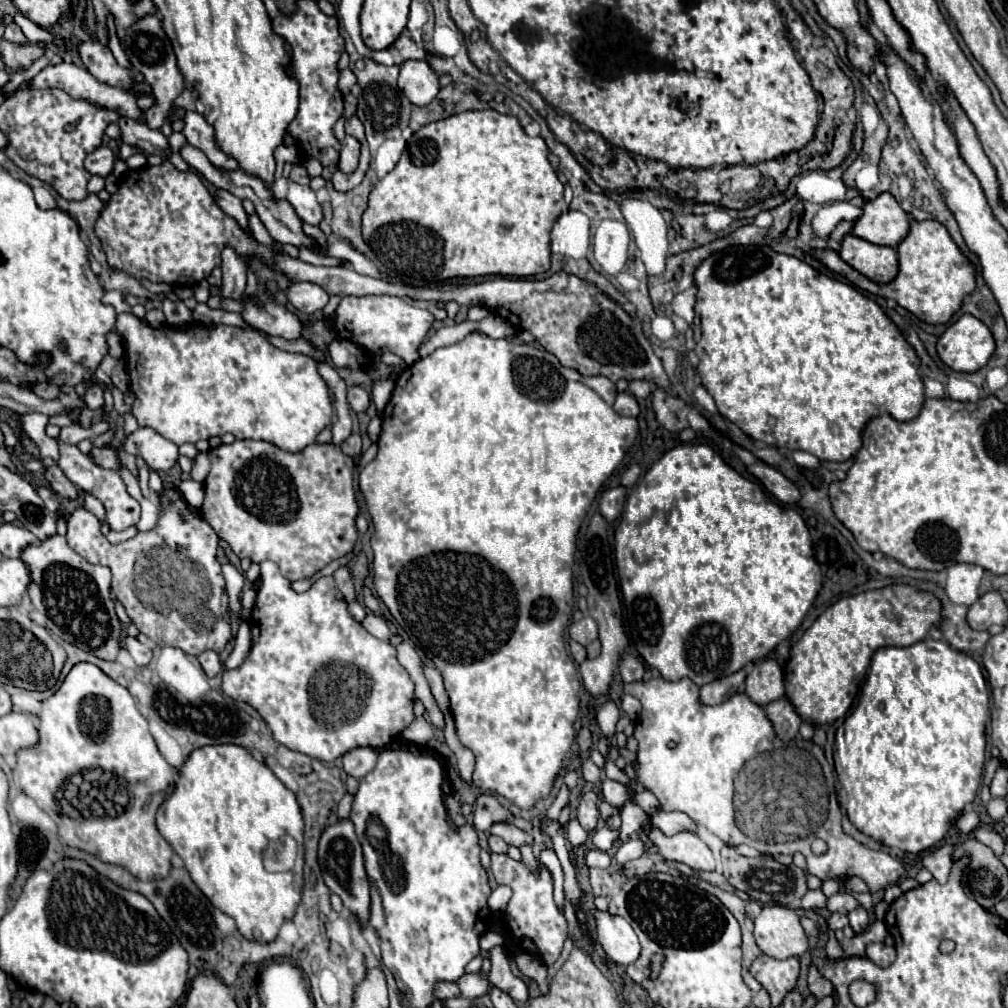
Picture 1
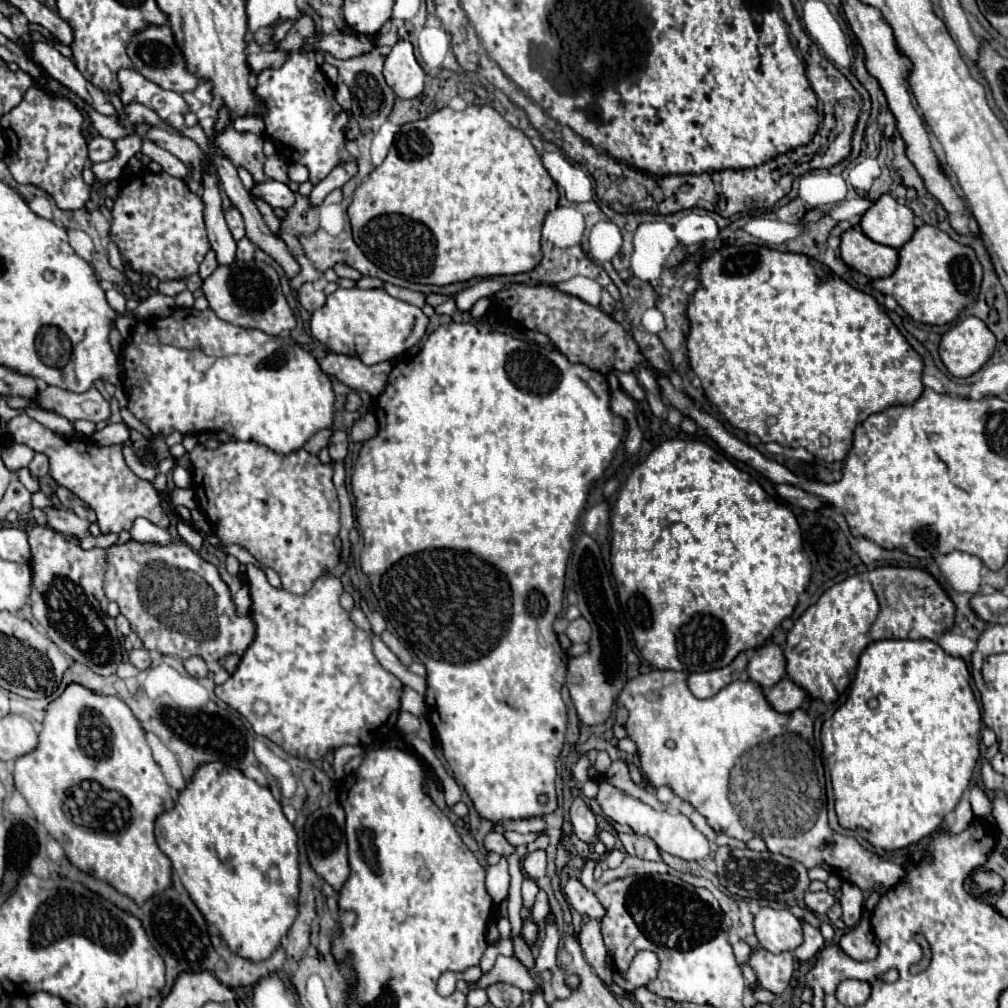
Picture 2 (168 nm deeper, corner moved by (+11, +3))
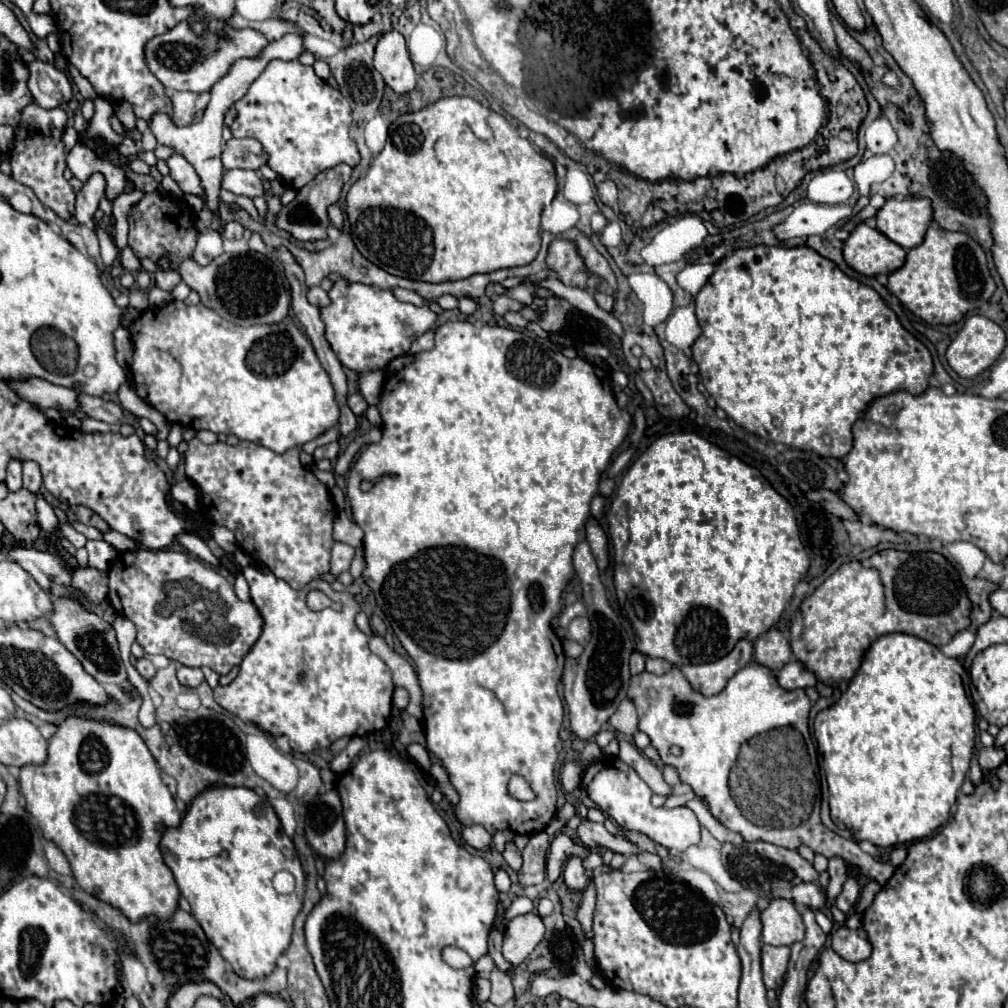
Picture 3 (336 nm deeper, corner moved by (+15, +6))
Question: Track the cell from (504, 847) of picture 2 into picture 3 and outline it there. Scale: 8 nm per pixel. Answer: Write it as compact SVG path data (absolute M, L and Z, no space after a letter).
M508 843L508 845L506 845L504 859L506 859L506 863L508 863L514 871L518 871L520 865L522 865L522 853L518 851L518 847L516 847L514 843Z

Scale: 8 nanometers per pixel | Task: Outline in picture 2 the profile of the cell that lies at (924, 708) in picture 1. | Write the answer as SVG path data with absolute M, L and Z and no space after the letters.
M878 640L866 646L866 650L860 656L856 678L852 682L848 700L844 706L836 710L836 714L826 720L822 725L822 757L823 762L830 773L830 780L834 790L835 811L842 828L858 832L862 838L866 838L874 848L882 850L898 850L906 848L910 844L920 842L922 838L928 838L932 832L936 832L946 814L956 808L960 802L964 790L968 788L968 782L972 778L972 772L976 768L976 762L981 758L980 754L980 730L982 727L981 713L974 692L970 688L970 672L962 658L946 654L936 642L932 640Z

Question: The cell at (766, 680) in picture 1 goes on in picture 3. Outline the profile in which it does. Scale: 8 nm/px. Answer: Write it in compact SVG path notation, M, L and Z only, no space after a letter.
M772 627L754 641L754 657L758 663L770 667L772 671L778 671L792 657L790 641L782 635L782 631Z

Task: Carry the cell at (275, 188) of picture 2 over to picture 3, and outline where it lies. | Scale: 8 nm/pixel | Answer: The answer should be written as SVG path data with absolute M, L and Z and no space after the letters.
M246 169L224 171L222 187L232 191L234 195L246 195L246 197L264 195L264 187L262 187L262 181L256 175L256 171L246 171Z

